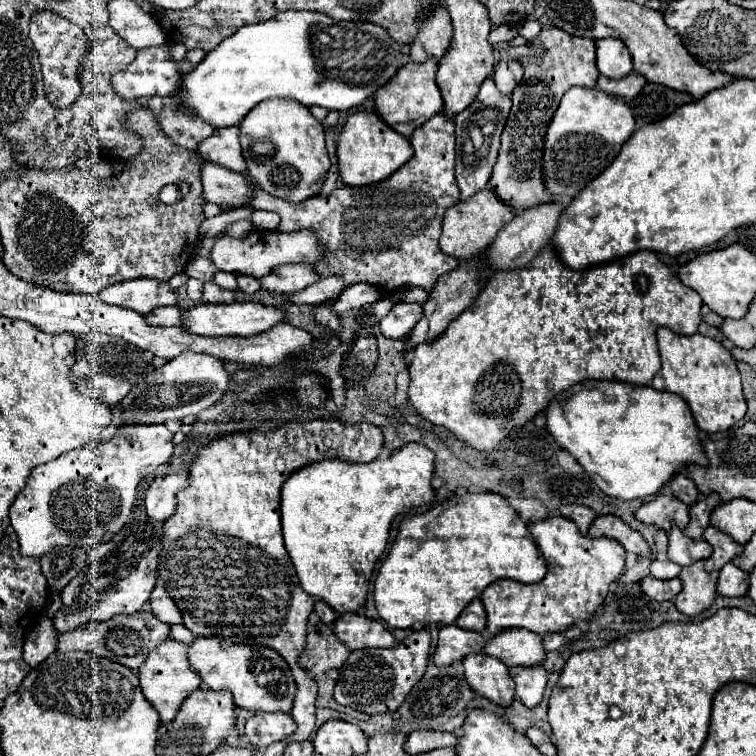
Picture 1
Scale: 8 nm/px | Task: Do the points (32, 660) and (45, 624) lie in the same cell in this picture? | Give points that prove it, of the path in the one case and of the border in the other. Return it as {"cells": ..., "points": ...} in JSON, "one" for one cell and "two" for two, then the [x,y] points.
{"cells":"one","points":[[39,653]]}

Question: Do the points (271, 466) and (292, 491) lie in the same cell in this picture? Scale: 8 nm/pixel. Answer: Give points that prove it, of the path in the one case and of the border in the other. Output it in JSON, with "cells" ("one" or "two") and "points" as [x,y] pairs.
{"cells":"two","points":[[285,545],[282,535],[280,509],[283,484],[294,471],[301,470],[301,468],[305,468],[305,466],[315,462],[336,458]]}

